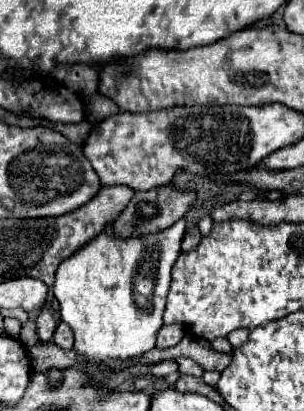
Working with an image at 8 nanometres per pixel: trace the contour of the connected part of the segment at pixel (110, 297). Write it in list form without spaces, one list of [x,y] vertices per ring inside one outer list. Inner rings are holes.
[[[183,217],[176,221],[172,227],[154,233],[154,235],[144,235],[144,237],[130,237],[130,239],[116,239],[112,235],[110,225],[100,233],[92,243],[88,243],[84,249],[80,249],[76,255],[68,257],[60,269],[56,271],[56,283],[54,283],[54,297],[60,303],[60,315],[62,321],[68,323],[74,331],[76,343],[74,351],[84,357],[86,361],[94,363],[96,367],[106,369],[110,363],[118,361],[130,361],[136,357],[142,357],[146,351],[154,349],[158,331],[162,329],[162,315],[164,315],[164,305],[166,305],[166,295],[170,287],[170,269],[180,255],[180,243],[187,228],[187,221]],[[146,277],[148,283],[152,283],[152,293],[146,295],[146,307],[136,303],[136,291],[134,283],[136,279]]]

